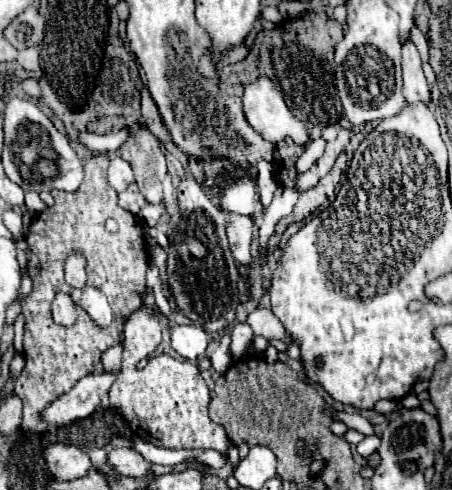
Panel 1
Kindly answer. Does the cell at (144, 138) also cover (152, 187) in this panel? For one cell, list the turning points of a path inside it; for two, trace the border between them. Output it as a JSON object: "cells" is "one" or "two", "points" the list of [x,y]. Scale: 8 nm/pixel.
{"cells":"one","points":[[152,163]]}

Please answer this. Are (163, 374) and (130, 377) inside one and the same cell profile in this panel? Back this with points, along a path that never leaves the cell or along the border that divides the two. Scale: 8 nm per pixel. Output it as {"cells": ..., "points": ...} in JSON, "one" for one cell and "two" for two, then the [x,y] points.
{"cells":"one","points":[[149,376]]}

